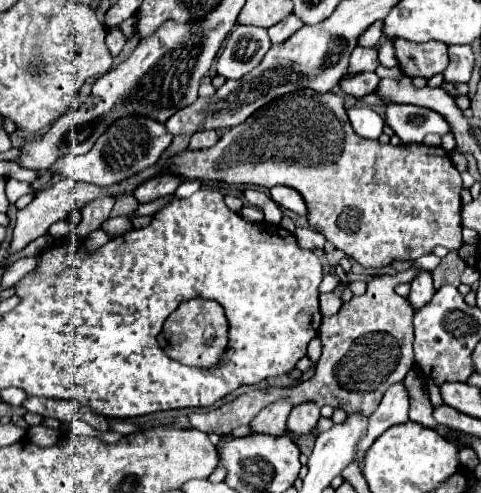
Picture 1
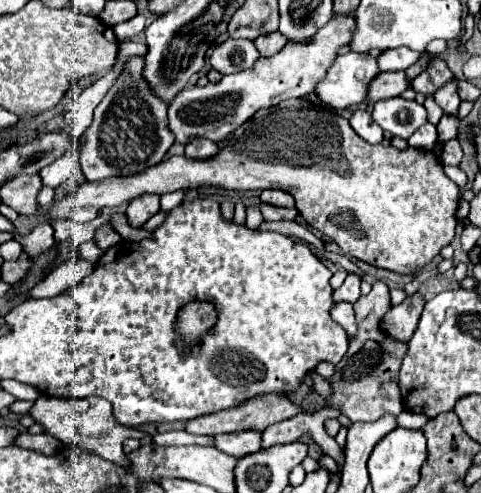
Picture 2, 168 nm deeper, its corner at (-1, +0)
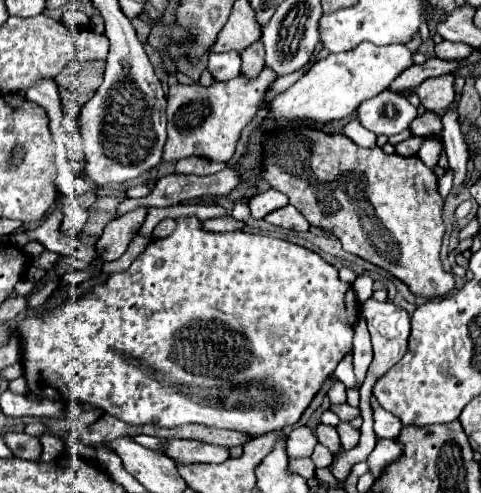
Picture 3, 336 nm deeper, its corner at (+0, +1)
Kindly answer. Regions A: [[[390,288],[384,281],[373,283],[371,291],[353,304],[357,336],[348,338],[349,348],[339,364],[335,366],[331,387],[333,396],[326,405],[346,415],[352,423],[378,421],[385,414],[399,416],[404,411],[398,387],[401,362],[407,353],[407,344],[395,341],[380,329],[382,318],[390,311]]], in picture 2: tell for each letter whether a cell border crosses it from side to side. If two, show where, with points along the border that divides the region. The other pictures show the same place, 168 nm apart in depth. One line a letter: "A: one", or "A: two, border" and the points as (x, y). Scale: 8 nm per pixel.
A: one

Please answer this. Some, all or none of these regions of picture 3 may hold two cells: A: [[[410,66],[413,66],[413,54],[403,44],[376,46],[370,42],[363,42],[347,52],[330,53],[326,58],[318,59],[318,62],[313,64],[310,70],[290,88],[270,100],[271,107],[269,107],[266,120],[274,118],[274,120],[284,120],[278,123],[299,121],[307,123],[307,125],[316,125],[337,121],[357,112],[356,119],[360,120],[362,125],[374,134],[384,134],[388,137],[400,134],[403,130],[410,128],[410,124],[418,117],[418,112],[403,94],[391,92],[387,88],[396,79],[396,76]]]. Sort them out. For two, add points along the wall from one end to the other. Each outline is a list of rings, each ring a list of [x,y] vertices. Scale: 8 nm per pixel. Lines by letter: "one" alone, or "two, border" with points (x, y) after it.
A: two, border (386, 90), (384, 89), (373, 97), (366, 99), (356, 111)

